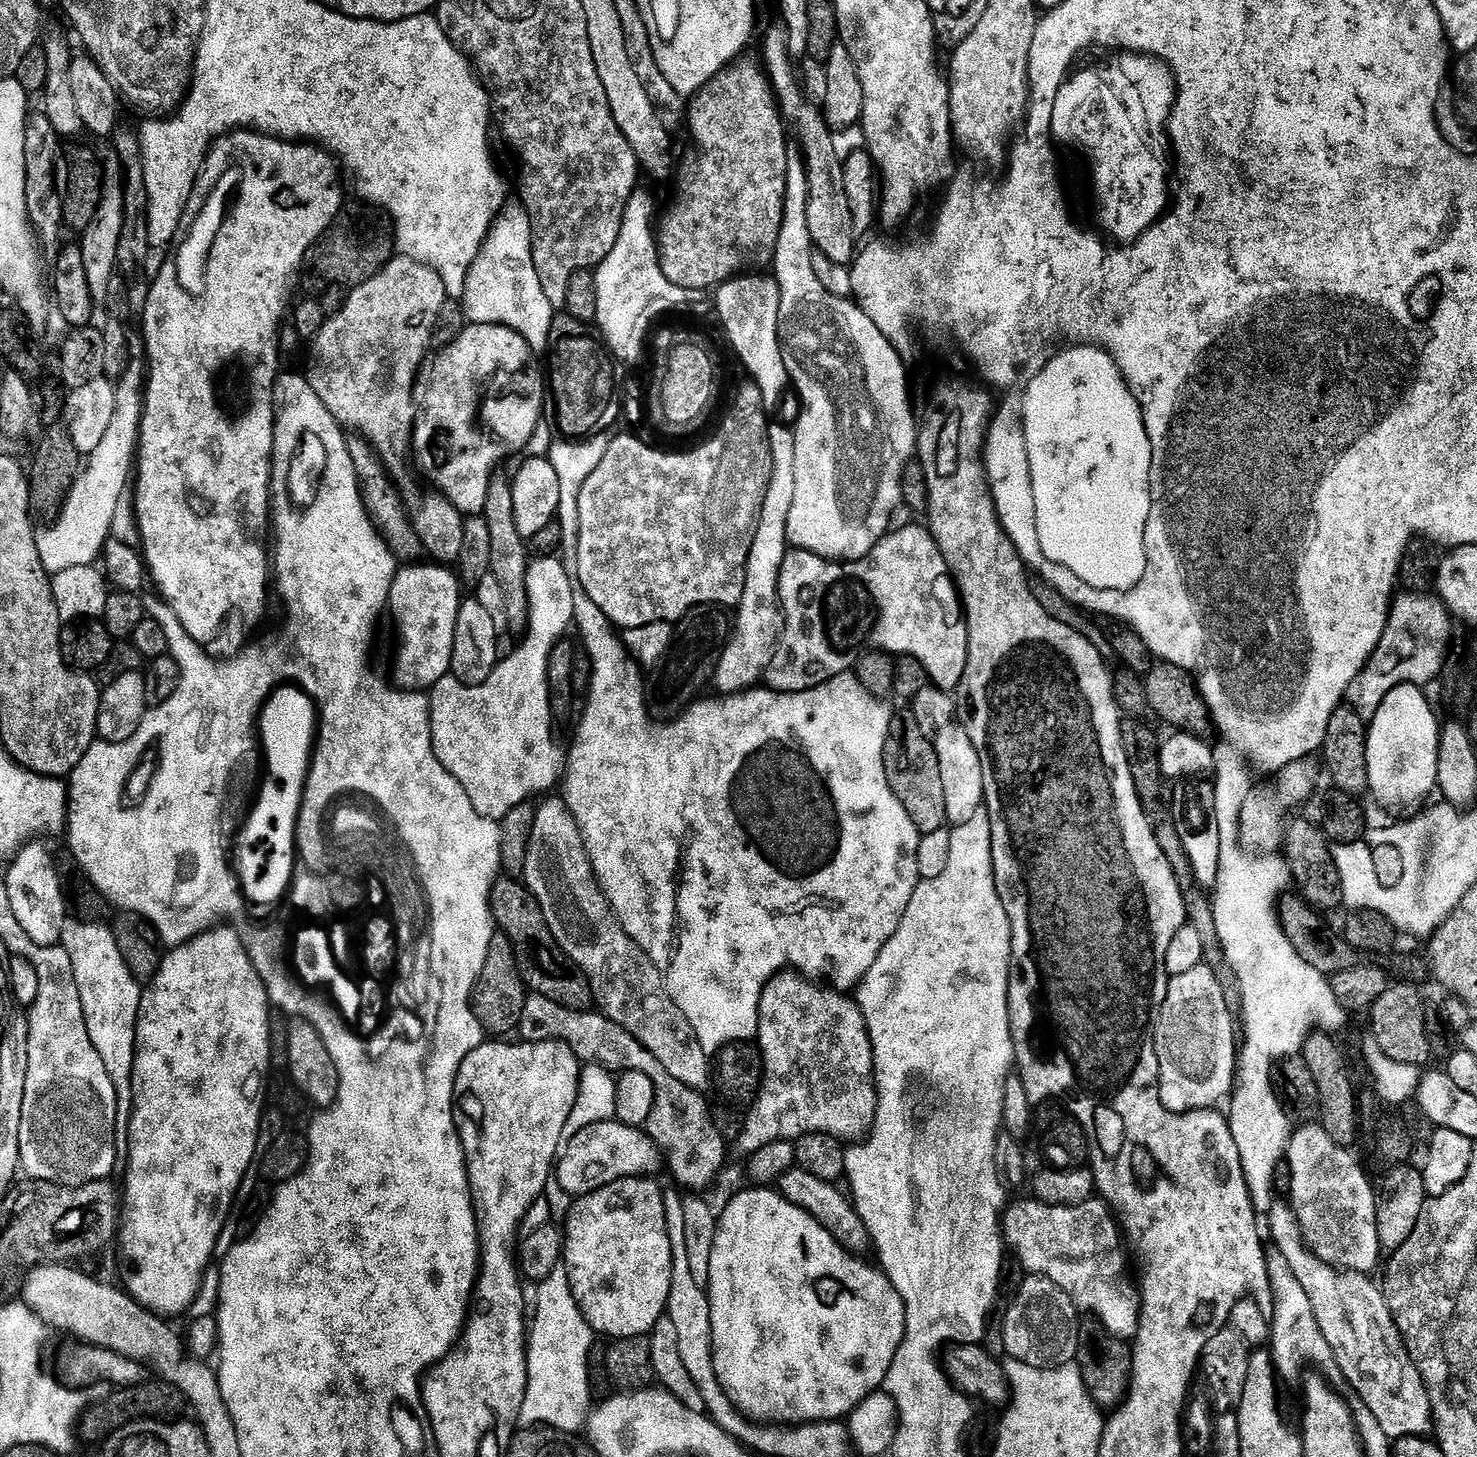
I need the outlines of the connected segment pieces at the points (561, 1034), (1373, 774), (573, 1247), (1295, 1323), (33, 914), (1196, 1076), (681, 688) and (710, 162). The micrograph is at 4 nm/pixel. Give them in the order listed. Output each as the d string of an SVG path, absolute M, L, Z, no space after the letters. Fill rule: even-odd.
M529 994L522 1006L518 1036L521 1041L529 1044L543 1040L561 1040L572 1047L574 1054L584 1064L600 1064L609 1070L646 1074L646 1078L654 1082L654 1108L650 1110L646 1131L661 1149L667 1150L667 1167L668 1164L672 1167L672 1176L681 1185L676 1184L681 1189L688 1188L684 1190L700 1190L696 1188L706 1187L719 1174L720 1166L724 1162L724 1140L720 1137L715 1122L712 1121L712 1112L708 1109L707 1102L704 1101L705 1097L695 1092L690 1086L686 1086L686 1082L678 1082L678 1078L674 1078L666 1070L666 1066L662 1066L662 1062L658 1062L658 1058L654 1058L654 1054L650 1054L650 1050L646 1050L646 1046L642 1046L642 1042L634 1038L634 1034L630 1034L630 1030L618 1026L618 1022L606 1018L599 1011L567 1008L545 996Z
M1400 684L1386 698L1367 725L1367 791L1392 818L1411 818L1421 811L1424 799L1437 791L1438 746L1441 721L1436 721L1433 701L1419 684Z
M627 1176L625 1180L610 1182L588 1196L579 1197L568 1212L568 1221L562 1224L562 1264L568 1270L574 1298L593 1333L612 1336L608 1338L613 1341L647 1336L666 1314L671 1286L671 1242L664 1193L654 1181L642 1176Z
M1269 1247L1266 1252L1270 1278L1270 1290L1274 1302L1271 1321L1270 1351L1272 1361L1276 1367L1277 1377L1281 1381L1301 1379L1307 1364L1317 1364L1319 1371L1329 1381L1336 1382L1341 1379L1339 1367L1335 1356L1331 1352L1330 1343L1326 1342L1322 1330L1319 1329L1318 1319L1315 1318L1314 1309L1310 1306L1309 1295L1302 1290L1301 1283L1294 1278L1285 1255L1280 1254L1275 1247Z
M29 842L11 857L7 865L6 890L10 894L10 906L14 909L14 918L22 925L22 930L30 934L30 942L38 942L38 946L54 946L60 944L66 913L66 892L62 885L62 877L56 873L57 861L54 852L44 842Z
M1200 963L1184 974L1171 977L1166 990L1166 1002L1160 1007L1160 1015L1155 1017L1154 1046L1160 1067L1160 1101L1167 1112L1199 1112L1217 1107L1220 1099L1233 1091L1238 1080L1238 1028L1232 1025L1234 1008L1228 1005L1228 996L1207 963Z
M701 606L692 609L683 620L675 625L674 632L679 638L662 654L662 658L651 669L652 676L646 680L646 700L649 705L680 704L688 706L701 695L700 687L713 679L724 653L724 645L732 638L734 620L723 607ZM680 636L684 636L680 640Z
M741 59L735 66L725 68L715 80L708 81L703 88L695 93L696 101L693 104L691 101L686 117L688 116L688 124L692 127L692 136L696 139L696 165L693 166L692 172L686 173L681 178L680 189L676 192L676 201L673 202L672 209L661 220L660 217L658 220L658 248L663 253L662 267L666 278L674 286L689 288L697 292L697 294L704 294L707 288L716 290L720 285L726 283L737 274L767 269L775 261L778 234L782 230L784 191L786 190L786 162L788 161L790 141L784 137L785 121L782 119L781 111L778 109L778 101L763 67L756 65L755 68L750 61L743 60Z

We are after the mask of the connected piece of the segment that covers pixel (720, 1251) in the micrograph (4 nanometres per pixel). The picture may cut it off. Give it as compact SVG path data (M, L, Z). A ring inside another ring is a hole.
M750 1186L745 1192L740 1192L728 1205L724 1208L724 1213L719 1213L716 1221L716 1237L714 1237L714 1246L710 1250L710 1274L708 1275L708 1293L709 1308L710 1308L710 1326L712 1327L712 1358L714 1372L717 1374L718 1382L724 1388L725 1393L732 1400L733 1406L740 1411L741 1415L748 1417L755 1422L771 1422L773 1425L798 1425L808 1424L817 1420L835 1420L843 1421L858 1407L867 1396L872 1395L883 1385L886 1374L890 1370L890 1362L894 1362L894 1354L900 1349L900 1344L904 1341L904 1331L906 1330L906 1306L902 1302L902 1298L898 1294L898 1290L894 1290L894 1286L890 1282L890 1278L882 1271L875 1263L867 1264L864 1260L859 1260L856 1256L851 1256L853 1253L846 1250L832 1236L829 1230L823 1228L818 1221L811 1216L806 1210L794 1205L783 1196L775 1187L772 1186Z

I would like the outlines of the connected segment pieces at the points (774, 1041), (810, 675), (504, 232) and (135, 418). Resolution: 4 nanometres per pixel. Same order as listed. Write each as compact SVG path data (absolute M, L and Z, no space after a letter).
M784 970L769 980L760 999L760 1028L755 1034L764 1059L764 1080L756 1099L747 1109L740 1144L748 1154L779 1140L797 1141L815 1132L832 1135L843 1142L867 1137L876 1120L876 1077L870 1034L860 1007L851 995L840 990L823 992L811 979Z
M908 524L905 528L898 529L897 532L889 531L884 539L876 543L874 550L866 559L851 562L824 560L818 554L810 554L801 548L792 548L784 556L780 567L778 594L780 595L780 610L784 614L784 628L781 630L780 640L776 644L776 653L772 655L772 661L762 677L763 683L773 692L805 692L811 688L817 688L819 684L825 684L830 678L841 676L844 672L849 671L858 659L857 653L867 648L886 652L893 658L914 657L918 662L922 662L931 687L941 688L944 692L955 693L957 686L962 682L962 674L966 670L966 658L968 657L968 627L964 621L960 594L956 591L956 581L948 573L946 558L942 558L936 540L927 527L919 528L916 524Z
M505 203L492 221L488 237L468 271L462 303L468 324L498 324L516 331L539 350L547 349L554 309L542 294L542 282L538 270L534 270L532 223L523 204Z
M143 357L127 359L121 375L115 381L113 417L110 418L109 428L101 439L101 445L98 450L88 454L86 465L69 489L57 524L44 534L42 532L36 539L39 557L49 575L53 576L76 566L95 565L103 555L106 541L111 537L110 530L118 499L127 489L132 474L135 451L139 443L146 381L147 361Z

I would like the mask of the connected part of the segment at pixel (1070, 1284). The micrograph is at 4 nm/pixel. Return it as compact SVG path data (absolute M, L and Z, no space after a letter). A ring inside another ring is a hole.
M1035 1198L1027 1199L1028 1200L1018 1201L1013 1208L1011 1205L1002 1216L1002 1235L1005 1245L1010 1249L1011 1255L1012 1252L1016 1255L1013 1257L1024 1267L1025 1273L1034 1276L1045 1276L1050 1282L1054 1282L1059 1286L1059 1288L1076 1303L1077 1309L1079 1309L1081 1313L1087 1314L1087 1312L1093 1312L1093 1314L1096 1315L1095 1319L1111 1336L1125 1342L1131 1341L1133 1337L1135 1337L1136 1331L1140 1329L1140 1289L1135 1283L1128 1284L1128 1276L1124 1273L1124 1252L1126 1256L1126 1244L1122 1239L1122 1229L1112 1209L1100 1198L1093 1198L1082 1202L1082 1206L1050 1206Z

